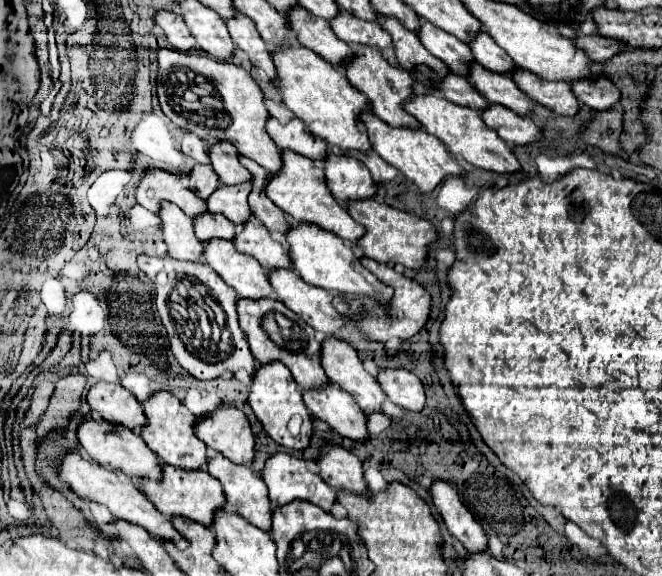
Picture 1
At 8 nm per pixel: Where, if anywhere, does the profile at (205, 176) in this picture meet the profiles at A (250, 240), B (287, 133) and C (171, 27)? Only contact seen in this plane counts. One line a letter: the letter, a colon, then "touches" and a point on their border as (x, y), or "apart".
A: apart
B: apart
C: apart

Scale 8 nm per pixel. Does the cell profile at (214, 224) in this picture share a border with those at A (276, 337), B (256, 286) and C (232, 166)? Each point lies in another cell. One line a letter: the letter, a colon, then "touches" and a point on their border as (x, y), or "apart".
A: apart
B: touches (218, 239)
C: apart

